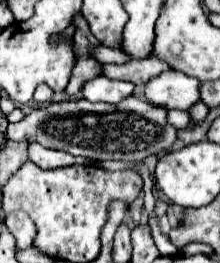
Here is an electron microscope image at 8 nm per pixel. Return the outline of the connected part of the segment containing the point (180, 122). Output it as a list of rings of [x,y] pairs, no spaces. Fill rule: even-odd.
[[[176,109],[168,111],[168,123],[174,127],[174,129],[184,129],[188,125],[188,113],[180,113]]]

